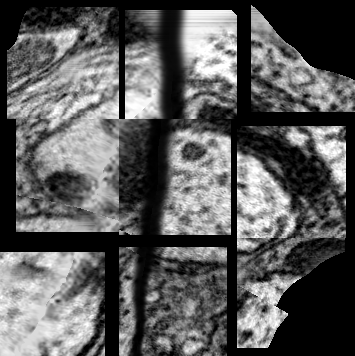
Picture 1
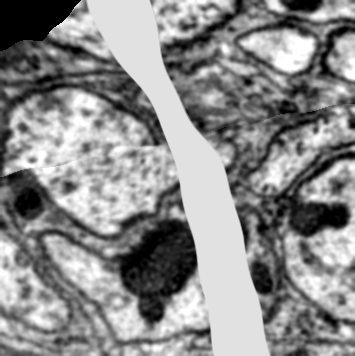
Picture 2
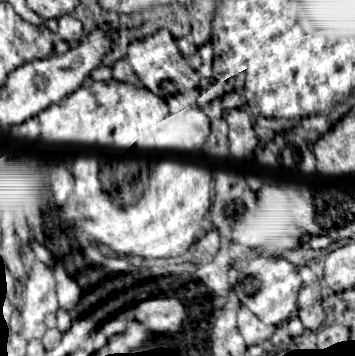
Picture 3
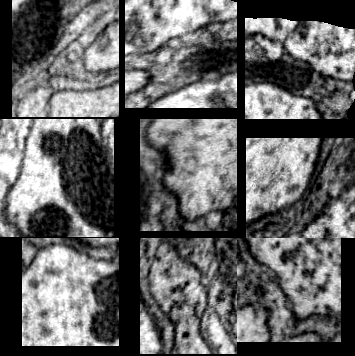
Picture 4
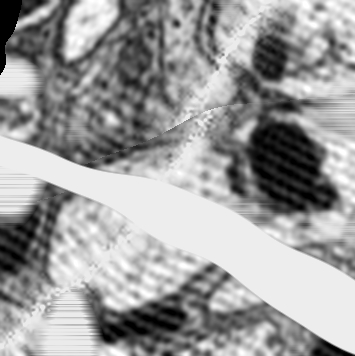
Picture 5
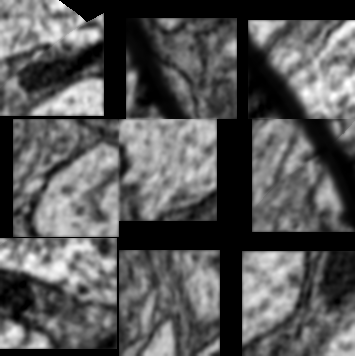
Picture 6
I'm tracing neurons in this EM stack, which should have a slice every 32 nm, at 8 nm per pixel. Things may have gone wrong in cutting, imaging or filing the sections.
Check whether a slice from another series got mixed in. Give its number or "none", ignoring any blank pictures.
3

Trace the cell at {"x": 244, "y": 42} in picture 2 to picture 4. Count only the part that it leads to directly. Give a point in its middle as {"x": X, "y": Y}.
{"x": 244, "y": 334}

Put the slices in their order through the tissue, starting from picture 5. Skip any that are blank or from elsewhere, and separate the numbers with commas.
5, 6, 2, 1, 4

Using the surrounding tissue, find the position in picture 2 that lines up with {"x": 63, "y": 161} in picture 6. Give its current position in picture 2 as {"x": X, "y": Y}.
{"x": 318, "y": 312}

